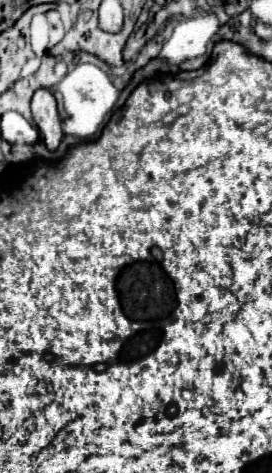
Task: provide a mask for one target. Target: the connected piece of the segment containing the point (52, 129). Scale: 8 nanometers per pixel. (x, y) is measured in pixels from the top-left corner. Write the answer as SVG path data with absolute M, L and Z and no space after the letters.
M38 89L32 97L32 117L48 149L56 149L62 139L62 119L58 115L58 105L50 89Z

